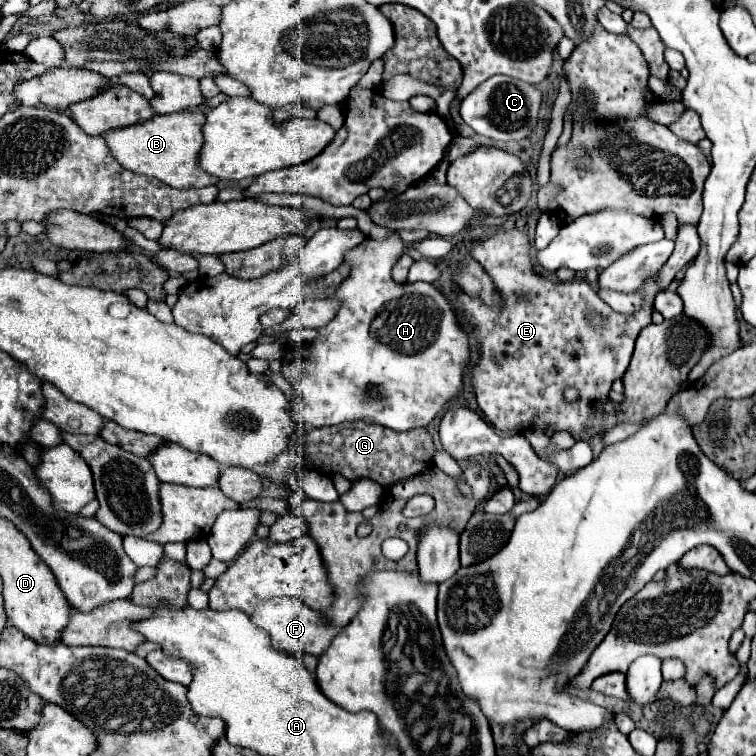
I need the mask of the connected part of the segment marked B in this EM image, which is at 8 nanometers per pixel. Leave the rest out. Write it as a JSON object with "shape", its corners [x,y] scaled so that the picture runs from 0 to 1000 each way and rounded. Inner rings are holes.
{"shape":[[[241,146],[222,153],[204,151],[193,161],[138,175],[135,180],[140,185],[146,204],[156,212],[156,217],[161,217],[161,222],[185,233],[209,235],[217,243],[225,243],[228,249],[270,249],[286,243],[288,238],[262,222],[262,201],[270,188],[267,164],[267,148]]]}

